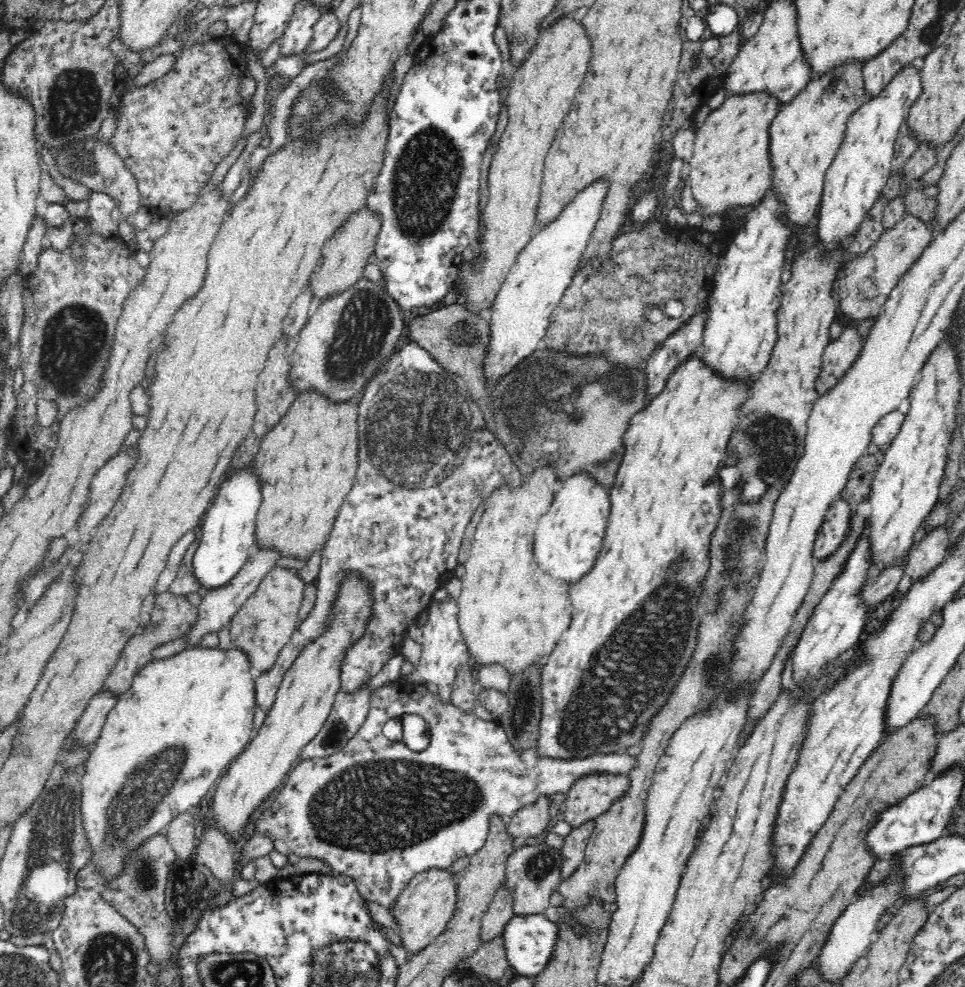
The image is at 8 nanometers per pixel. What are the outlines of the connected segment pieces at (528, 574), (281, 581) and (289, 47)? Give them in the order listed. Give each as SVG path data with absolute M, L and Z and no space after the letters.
M548 466L536 469L523 489L498 489L477 525L470 556L458 573L462 587L456 606L464 645L478 668L498 665L510 676L538 669L570 628L574 612L567 585L544 576L533 555L537 520L561 487L556 478L555 469Z
M272 568L233 616L229 624L231 644L233 648L245 654L253 674L272 670L275 662L279 660L280 651L291 642L301 620L299 610L302 590L304 590L304 581L295 572Z
M298 7L296 16L288 24L280 43L280 57L297 57L308 54L309 44L313 39L313 24L316 23L317 16L320 16L316 7Z

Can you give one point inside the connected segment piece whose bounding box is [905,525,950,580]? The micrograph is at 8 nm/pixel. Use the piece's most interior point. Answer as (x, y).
(932, 549)

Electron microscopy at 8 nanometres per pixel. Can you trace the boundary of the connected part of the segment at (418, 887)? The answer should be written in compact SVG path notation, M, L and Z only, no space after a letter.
M430 870L430 872L418 874L412 881L408 882L407 886L396 894L393 904L389 908L391 918L393 919L393 928L400 936L401 946L404 952L412 957L415 957L421 950L424 950L439 934L444 930L449 919L453 916L453 911L456 905L456 890L457 886L453 883L452 874L449 871L441 872L440 870Z

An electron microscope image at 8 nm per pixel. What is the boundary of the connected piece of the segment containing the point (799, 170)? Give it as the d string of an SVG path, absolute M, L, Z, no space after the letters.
M860 68L840 69L828 73L819 80L809 81L803 92L791 102L779 109L770 126L770 142L768 142L769 168L772 169L772 180L767 194L771 194L776 204L780 204L783 218L794 226L806 226L812 218L817 218L819 202L823 192L823 178L830 163L837 156L847 129L848 119L862 106L868 98L864 96L864 83Z

